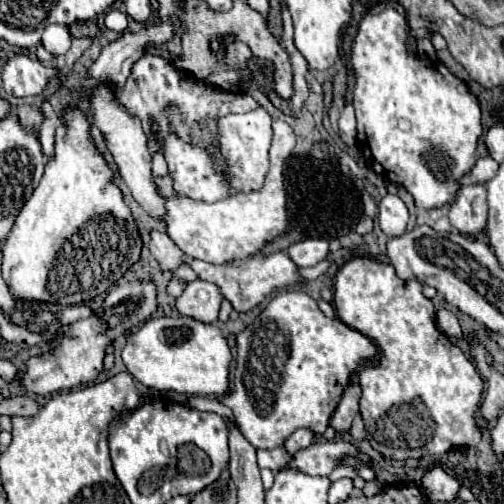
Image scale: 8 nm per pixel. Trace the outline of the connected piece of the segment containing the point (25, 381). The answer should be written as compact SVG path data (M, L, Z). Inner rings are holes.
M150 278L116 286L114 292L106 296L106 302L98 312L92 312L92 316L68 326L68 330L58 338L56 348L50 348L40 356L30 356L24 362L22 376L18 378L20 388L26 394L48 396L64 388L74 388L80 384L94 382L94 378L102 370L106 344L112 342L118 334L124 334L128 326L138 326L140 322L144 324L146 316L150 316L154 310L156 310L156 288Z

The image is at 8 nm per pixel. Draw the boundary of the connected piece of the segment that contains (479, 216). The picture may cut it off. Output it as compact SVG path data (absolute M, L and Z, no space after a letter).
M484 184L462 186L448 212L450 224L462 234L478 234L487 225L488 202Z

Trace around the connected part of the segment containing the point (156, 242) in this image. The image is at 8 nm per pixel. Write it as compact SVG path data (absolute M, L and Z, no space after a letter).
M150 230L150 254L154 256L154 260L160 264L162 270L174 272L178 270L182 264L186 264L186 256L182 254L182 250L170 240L170 236L166 232L160 230Z

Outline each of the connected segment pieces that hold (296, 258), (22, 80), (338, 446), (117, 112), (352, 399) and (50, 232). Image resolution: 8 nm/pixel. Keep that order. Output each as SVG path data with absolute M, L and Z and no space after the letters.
M308 238L308 240L302 240L298 244L292 244L286 250L286 254L300 268L316 266L328 254L328 240L324 240L324 238L316 238L316 240L314 238Z
M14 54L12 58L2 58L2 82L8 96L38 96L58 76L60 68L44 66L36 56Z
M336 440L336 442L312 444L306 450L298 450L294 454L294 462L290 462L290 466L286 468L302 470L302 474L310 474L310 476L328 476L342 456L358 456L362 460L370 460L354 444L346 440Z
M108 86L100 88L92 100L90 100L90 106L92 106L92 114L94 114L94 120L96 120L96 126L102 130L102 134L106 136L106 142L108 142L108 150L112 152L114 156L114 162L118 164L120 168L120 174L124 178L124 182L128 184L132 196L136 198L136 202L152 216L152 218L162 218L164 214L164 200L158 196L156 192L156 186L154 186L154 180L152 180L152 172L150 172L150 166L152 166L152 158L148 154L148 148L146 148L146 136L140 128L140 122L130 118L124 108L116 102L116 98L110 96L108 92Z
M354 380L350 382L350 386L344 390L344 396L336 408L336 412L332 414L332 428L336 430L338 436L346 436L348 430L350 430L350 424L354 420L354 416L358 416L358 404L360 404L360 396L362 396L362 390L360 390L360 384Z
M72 110L66 114L66 124L58 126L56 128L56 154L54 158L46 164L46 170L44 170L44 176L38 184L38 188L34 190L34 194L30 196L30 200L22 206L4 246L2 246L2 254L4 254L4 260L2 260L2 276L10 288L10 294L14 296L14 300L20 300L20 302L48 302L48 304L82 304L82 302L90 302L92 298L96 298L98 294L102 294L104 290L108 290L110 284L114 284L122 274L124 274L124 264L126 264L126 270L140 258L140 250L142 250L142 240L136 232L136 224L134 224L134 218L130 214L130 210L126 208L124 200L122 200L122 192L112 184L112 172L110 168L106 166L104 158L96 154L96 148L94 144L90 142L90 132L88 132L88 122L86 118L82 116L80 110Z

